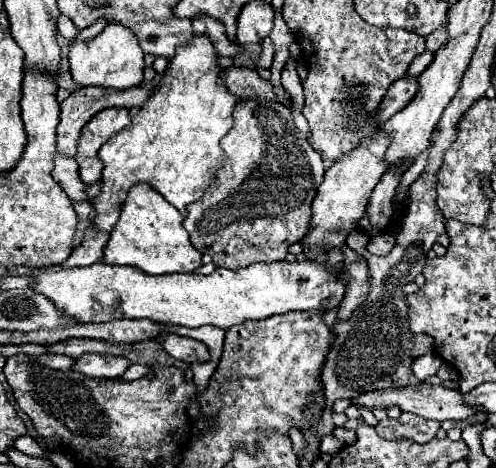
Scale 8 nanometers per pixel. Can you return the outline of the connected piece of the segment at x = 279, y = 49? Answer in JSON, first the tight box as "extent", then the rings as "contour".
{"extent":[270,13,294,77],"contour":[[[276,13],[276,19],[274,19],[274,29],[270,33],[272,41],[274,41],[274,47],[276,47],[276,57],[274,57],[274,63],[270,67],[272,71],[272,77],[280,77],[280,71],[286,63],[286,59],[290,57],[288,53],[288,45],[294,41],[294,33],[288,29],[288,25],[284,23],[282,19],[282,13]]]}

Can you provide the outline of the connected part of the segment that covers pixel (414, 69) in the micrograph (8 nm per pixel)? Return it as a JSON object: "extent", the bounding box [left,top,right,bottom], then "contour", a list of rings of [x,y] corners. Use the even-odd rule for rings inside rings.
{"extent":[408,51,434,75],"contour":[[[424,51],[422,55],[418,55],[418,57],[412,61],[412,65],[408,67],[408,75],[420,75],[420,73],[432,63],[432,59],[434,59],[434,55],[432,55],[430,51]]]}

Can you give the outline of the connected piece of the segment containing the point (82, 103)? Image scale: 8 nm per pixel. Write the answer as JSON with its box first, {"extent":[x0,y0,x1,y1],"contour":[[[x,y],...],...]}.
{"extent":[56,87,152,157],"contour":[[[80,87],[76,89],[74,93],[70,93],[70,97],[66,101],[60,103],[60,123],[56,127],[56,147],[58,147],[58,153],[60,155],[66,155],[66,157],[76,157],[76,141],[80,137],[80,131],[82,127],[102,109],[106,107],[142,107],[144,101],[150,97],[152,89],[148,87],[132,87],[132,89],[110,89],[110,87]]]}

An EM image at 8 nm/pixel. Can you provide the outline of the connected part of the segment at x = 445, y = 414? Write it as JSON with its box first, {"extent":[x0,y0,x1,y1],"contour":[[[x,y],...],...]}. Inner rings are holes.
{"extent":[352,383,478,421],"contour":[[[418,383],[418,385],[406,385],[406,387],[388,387],[388,389],[378,389],[370,393],[362,393],[352,399],[354,405],[366,407],[370,411],[374,409],[388,409],[388,407],[400,407],[402,411],[420,415],[424,419],[434,419],[434,421],[446,421],[446,419],[466,419],[470,415],[476,415],[478,411],[462,403],[462,395],[458,389],[446,389],[442,385],[430,385],[430,383]]]}

